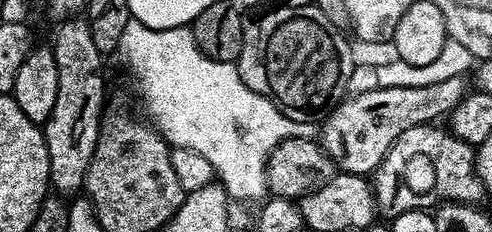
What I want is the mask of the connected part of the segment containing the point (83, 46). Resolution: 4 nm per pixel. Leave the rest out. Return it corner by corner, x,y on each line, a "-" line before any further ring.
74,16
64,19
58,26
61,27
51,41
51,49
55,68
59,68
59,92
55,96
55,108
51,108
51,116
43,124
43,133
49,157
50,187
58,195
73,196
82,189
87,164
91,164
95,152
101,115
107,102
105,74
101,71
103,56
99,48
95,48
95,40
91,40
88,21

